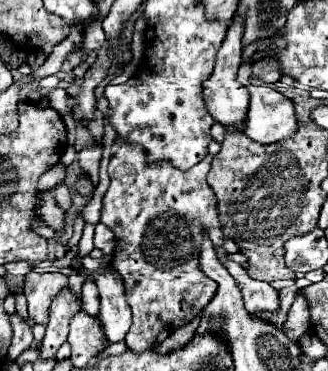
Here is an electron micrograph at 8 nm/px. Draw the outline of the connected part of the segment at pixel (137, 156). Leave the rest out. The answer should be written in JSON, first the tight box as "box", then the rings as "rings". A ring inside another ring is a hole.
{"box":[101,143,279,353],"rings":[[[123,143],[109,161],[111,185],[103,197],[101,223],[115,233],[117,241],[111,267],[123,277],[125,299],[133,311],[133,325],[125,337],[131,351],[141,353],[151,349],[161,331],[183,327],[197,317],[215,295],[217,283],[197,269],[203,231],[211,235],[219,259],[229,273],[233,273],[243,293],[245,309],[251,315],[279,311],[279,293],[269,283],[251,279],[241,265],[225,259],[227,253],[221,249],[225,237],[217,219],[215,195],[205,181],[211,159],[211,155],[205,155],[201,163],[189,171],[181,171],[165,161],[149,163],[143,147]]]}

